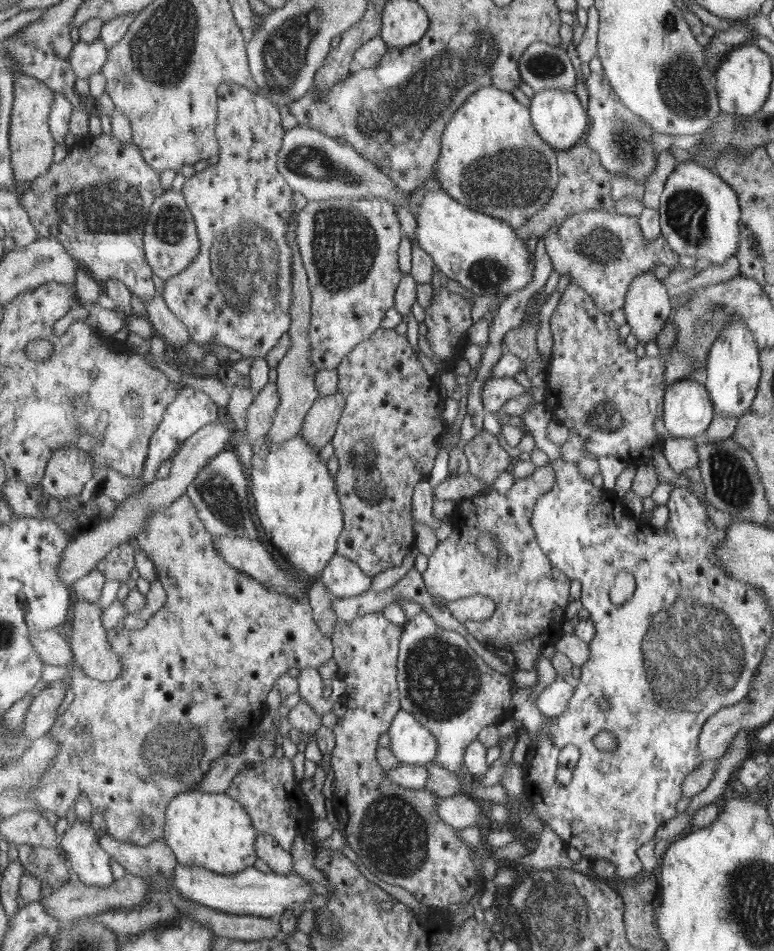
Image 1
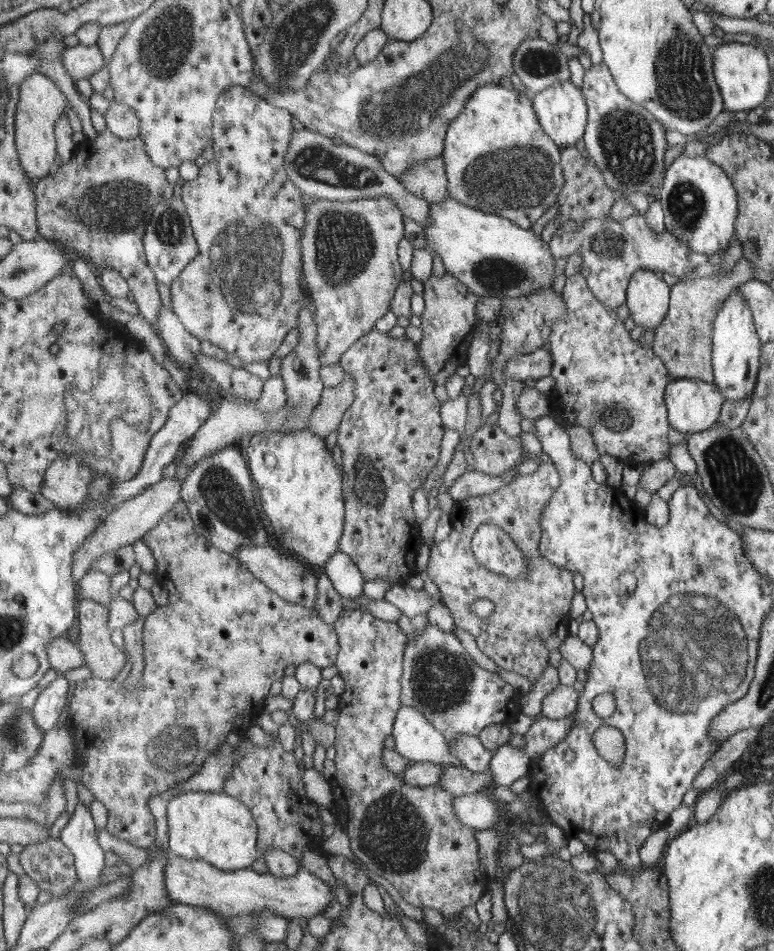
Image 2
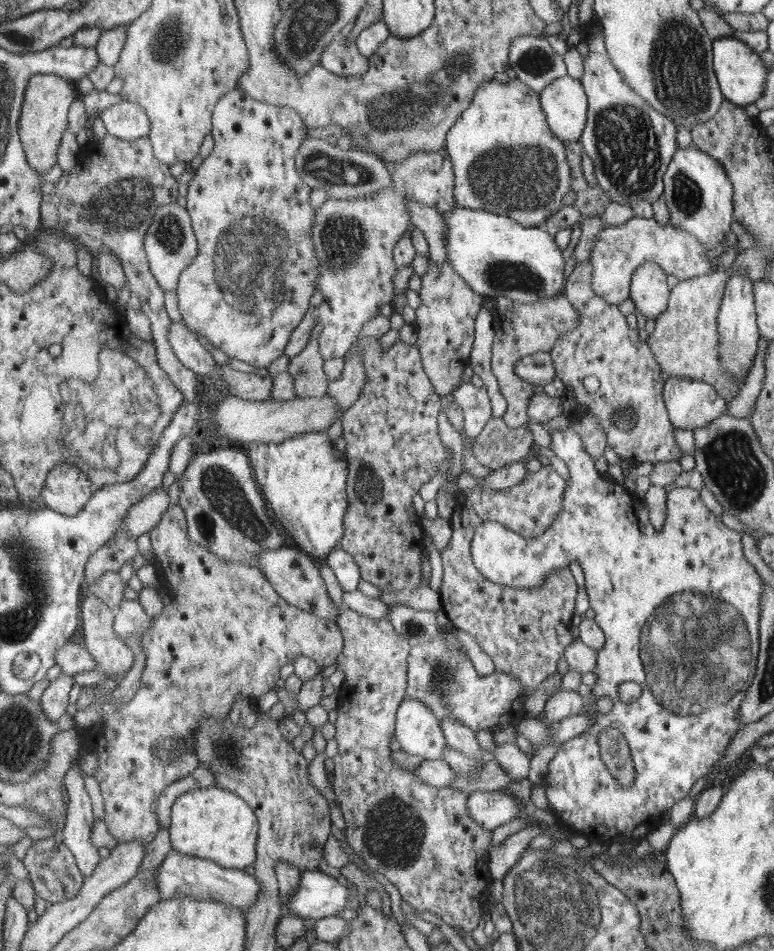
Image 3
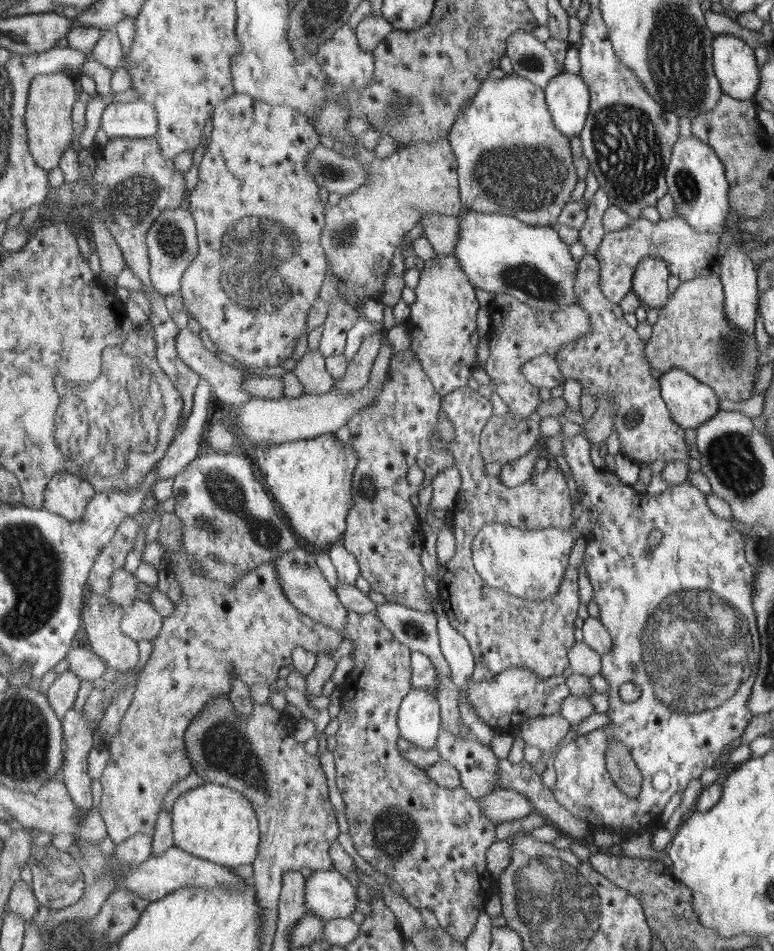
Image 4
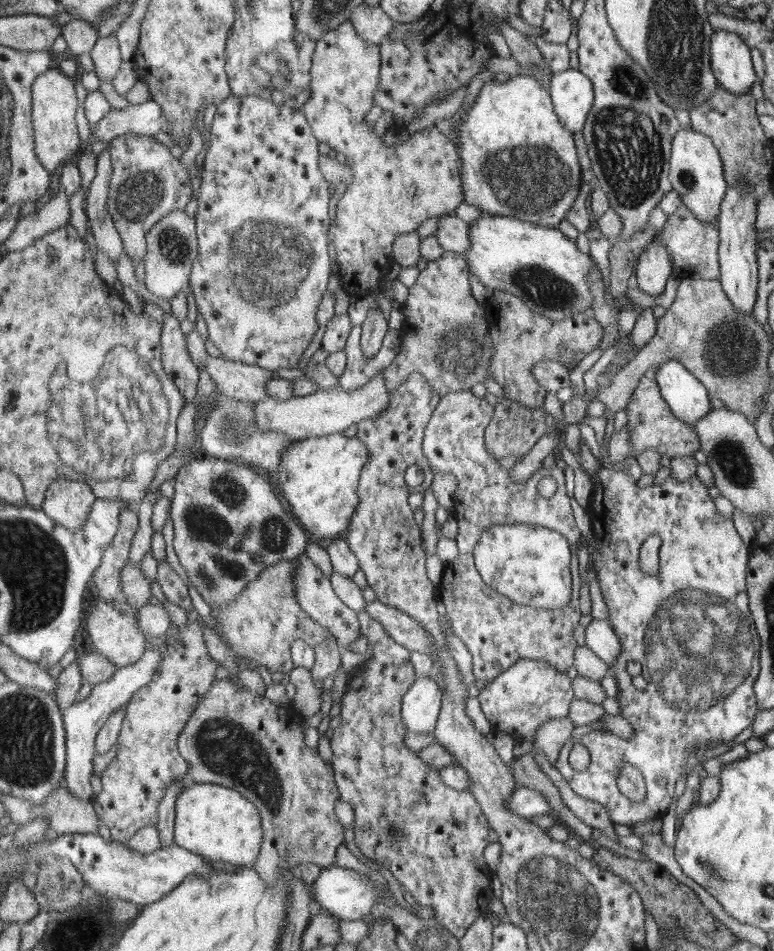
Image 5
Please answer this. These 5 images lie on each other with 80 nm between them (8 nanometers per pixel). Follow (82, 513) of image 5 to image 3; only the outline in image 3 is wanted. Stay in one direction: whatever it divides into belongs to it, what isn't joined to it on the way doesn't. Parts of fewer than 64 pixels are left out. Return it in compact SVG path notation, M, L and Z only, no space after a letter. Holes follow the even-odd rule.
M58 463L47 476L42 490L45 508L64 516L76 516L90 502L90 478L72 464Z

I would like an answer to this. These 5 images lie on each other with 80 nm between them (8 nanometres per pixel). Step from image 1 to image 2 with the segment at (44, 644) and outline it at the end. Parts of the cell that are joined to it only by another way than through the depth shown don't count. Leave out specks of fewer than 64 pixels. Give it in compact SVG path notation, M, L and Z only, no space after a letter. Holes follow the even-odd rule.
M59 636L49 642L47 653L51 668L55 669L59 676L63 676L68 670L74 670L74 668L85 664L83 652L78 644L71 642L66 637Z

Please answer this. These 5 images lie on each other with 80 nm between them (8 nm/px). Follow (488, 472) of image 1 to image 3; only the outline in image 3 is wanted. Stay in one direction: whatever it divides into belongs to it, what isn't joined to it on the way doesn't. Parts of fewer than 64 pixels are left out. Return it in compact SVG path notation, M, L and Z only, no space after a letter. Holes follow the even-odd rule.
M490 417L490 422L483 428L478 439L474 441L472 450L480 464L493 471L524 459L534 444L532 432L528 429L528 422L521 424L518 428L510 428L502 417Z

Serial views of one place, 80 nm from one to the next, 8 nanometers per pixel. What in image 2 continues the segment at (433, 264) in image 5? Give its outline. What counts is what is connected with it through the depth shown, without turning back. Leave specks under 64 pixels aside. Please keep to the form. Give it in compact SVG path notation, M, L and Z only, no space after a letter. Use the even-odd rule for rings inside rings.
M444 274L440 278L431 276L424 284L425 310L422 318L422 343L420 356L436 384L446 384L448 378L456 372L458 366L466 365L466 352L472 342L472 332L476 324L476 296L452 274Z

